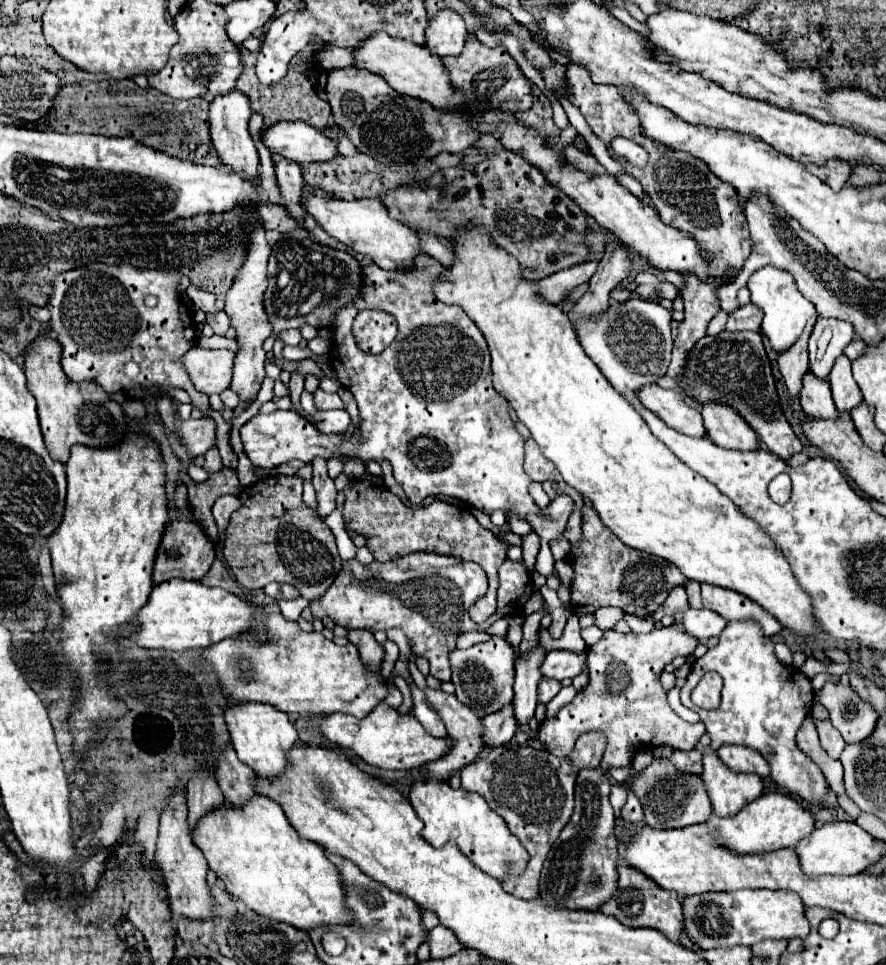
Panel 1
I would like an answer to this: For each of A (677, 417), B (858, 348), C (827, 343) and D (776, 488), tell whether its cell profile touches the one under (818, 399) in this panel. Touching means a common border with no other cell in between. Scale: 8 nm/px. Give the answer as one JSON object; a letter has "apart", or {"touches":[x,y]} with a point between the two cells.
{"A":"apart","B":"apart","C":{"touches":[816,376]},"D":"apart"}

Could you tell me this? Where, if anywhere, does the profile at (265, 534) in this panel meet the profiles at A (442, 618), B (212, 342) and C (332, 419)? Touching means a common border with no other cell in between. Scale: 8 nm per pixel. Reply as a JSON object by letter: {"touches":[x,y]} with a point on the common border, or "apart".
{"A":{"touches":[330,584]},"B":"apart","C":"apart"}

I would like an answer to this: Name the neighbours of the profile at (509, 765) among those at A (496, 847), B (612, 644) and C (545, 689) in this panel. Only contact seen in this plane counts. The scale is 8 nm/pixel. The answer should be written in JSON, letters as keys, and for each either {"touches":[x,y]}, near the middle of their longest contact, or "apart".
{"A":{"touches":[507,828]},"B":{"touches":[575,743]},"C":"apart"}

